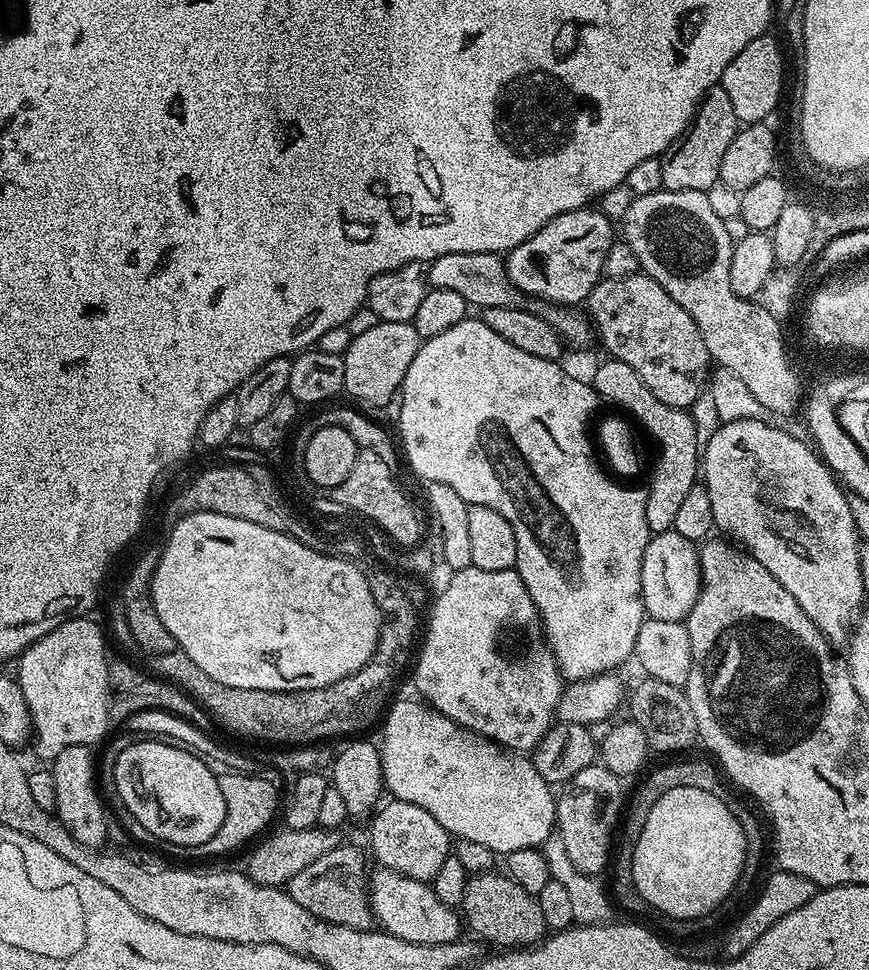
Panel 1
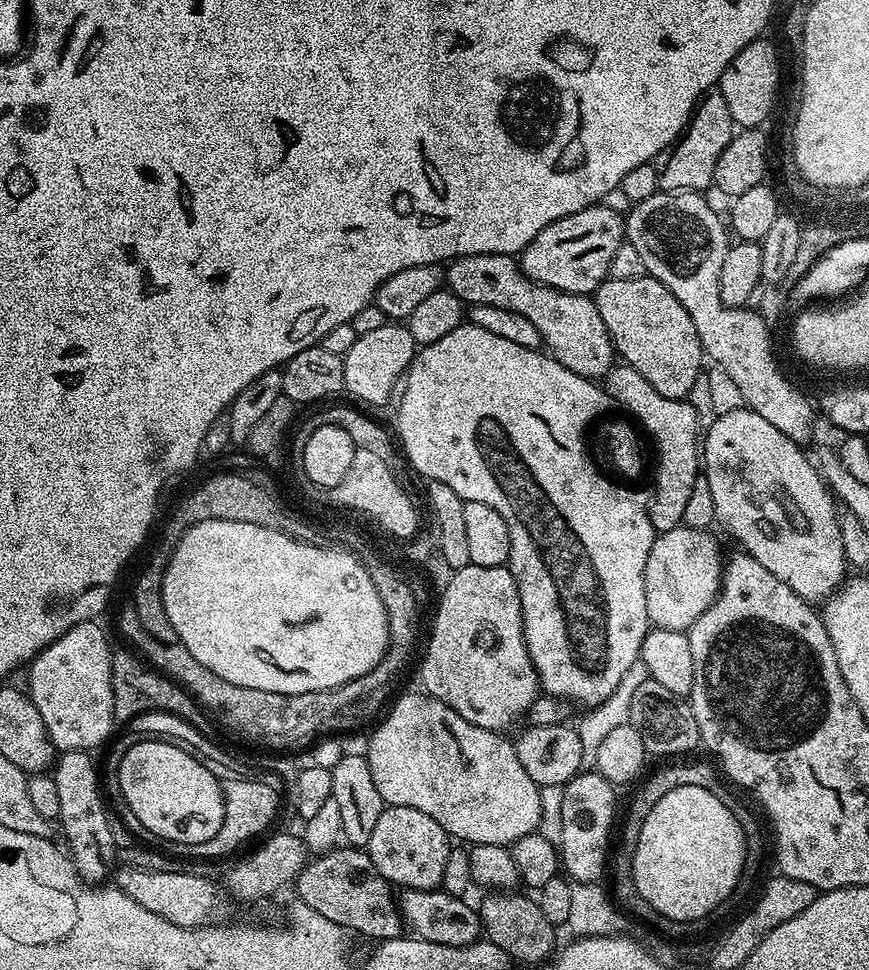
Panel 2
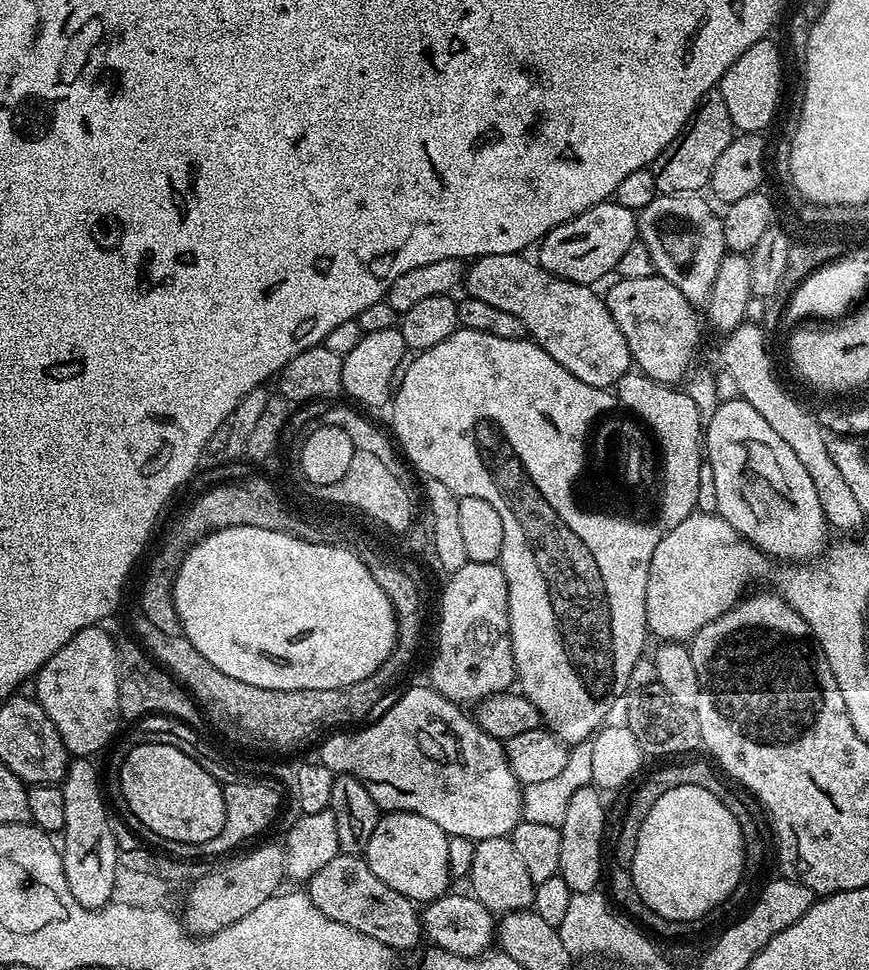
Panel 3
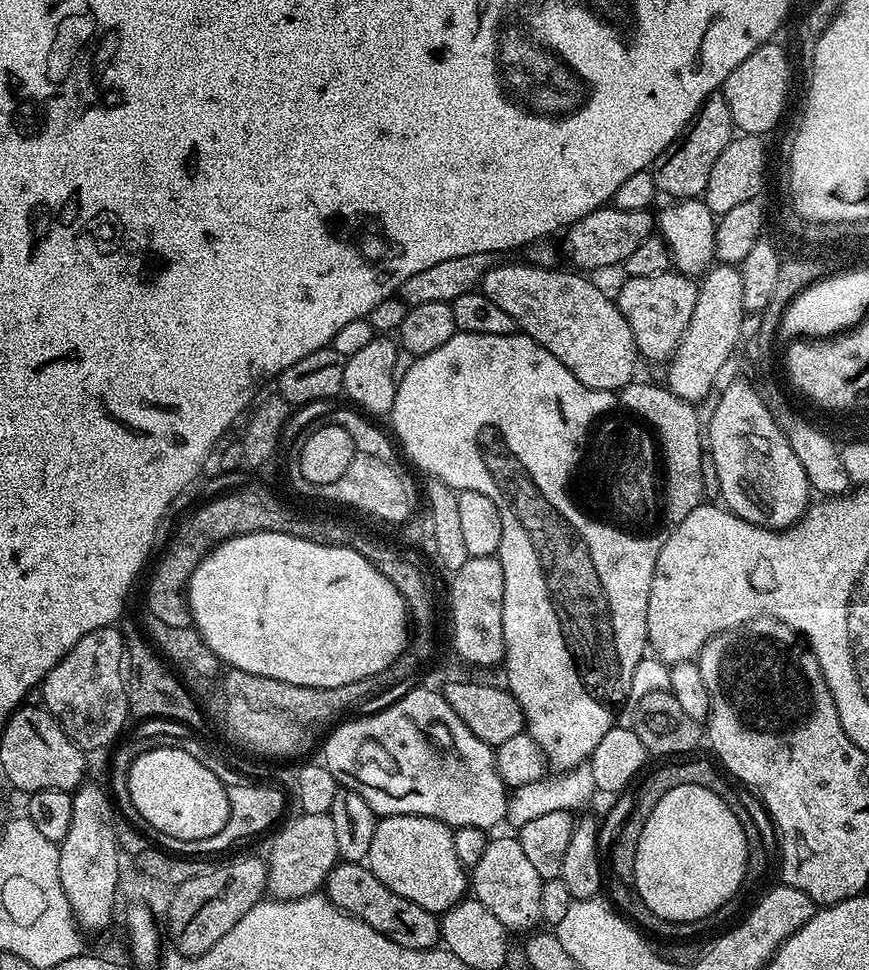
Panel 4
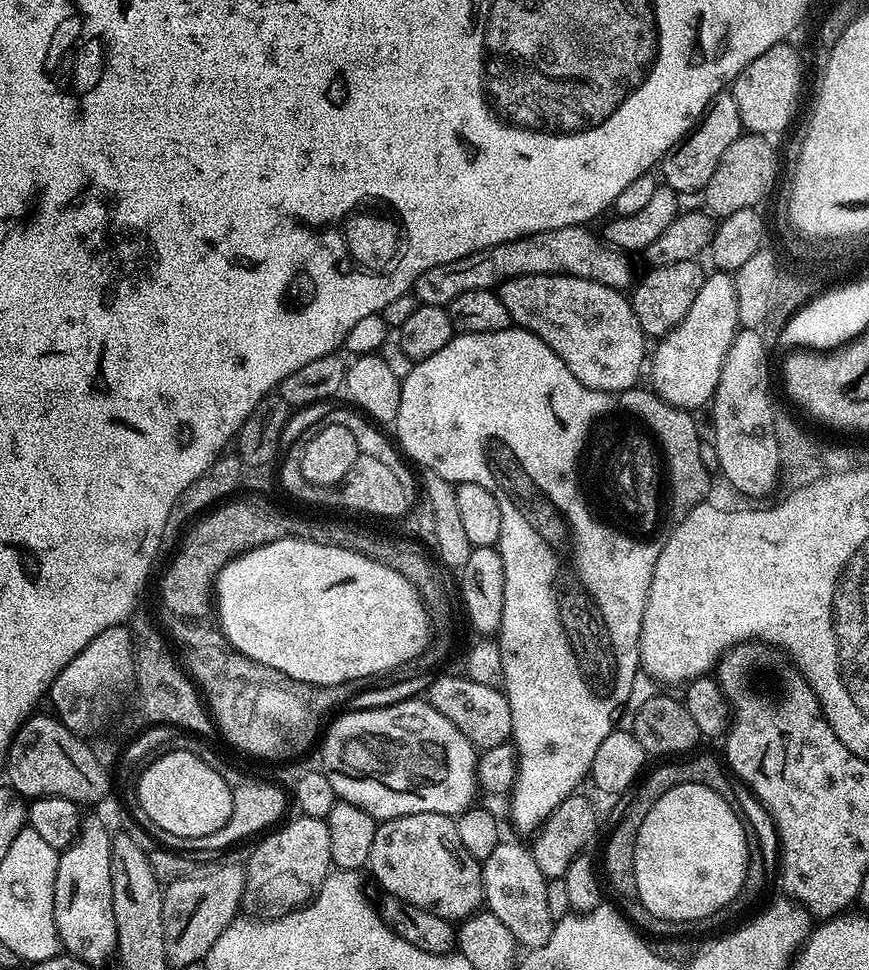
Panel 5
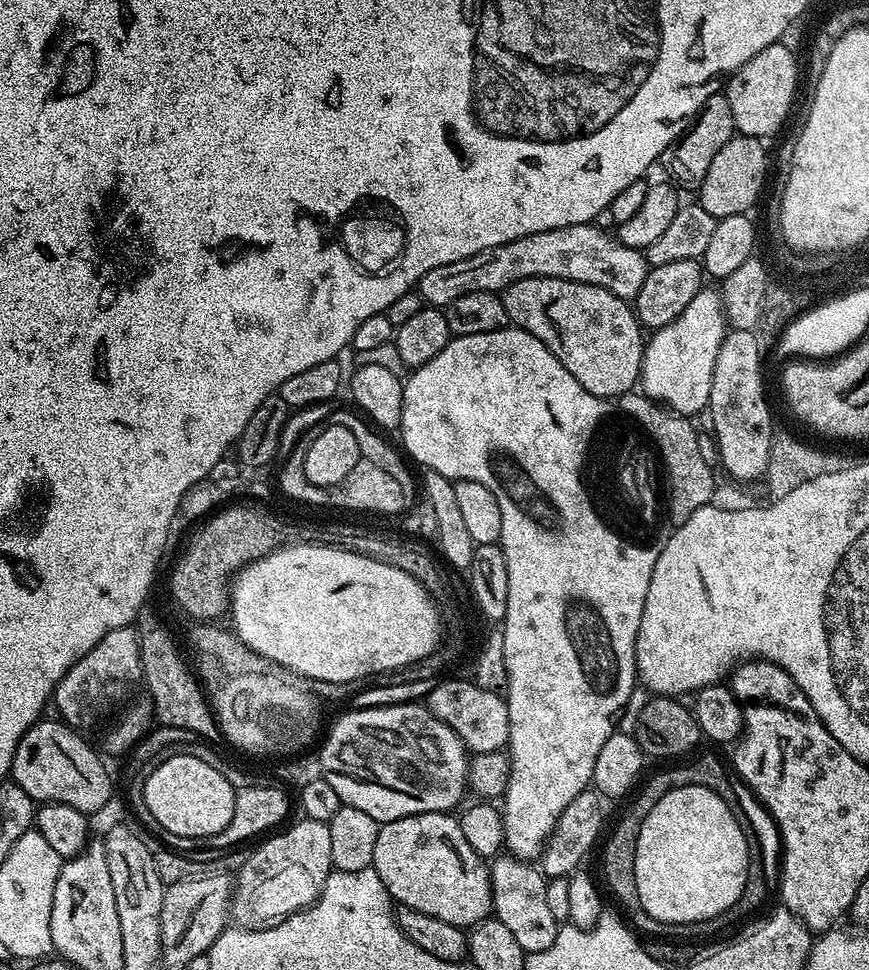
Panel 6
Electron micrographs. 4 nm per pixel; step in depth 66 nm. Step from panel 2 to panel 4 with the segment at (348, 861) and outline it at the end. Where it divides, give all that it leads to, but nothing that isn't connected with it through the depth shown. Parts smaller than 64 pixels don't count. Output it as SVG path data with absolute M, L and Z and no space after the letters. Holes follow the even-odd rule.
M337 863L327 878L326 895L333 906L357 916L366 926L374 926L378 934L390 938L390 942L398 942L398 946L427 952L441 943L440 916L418 906L418 902L410 902L410 898L402 898L402 894L394 894L363 863Z

